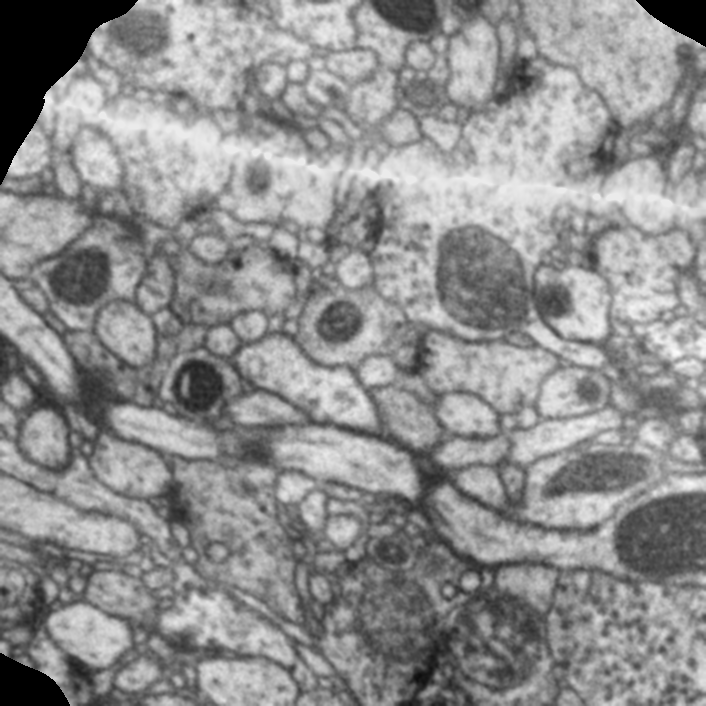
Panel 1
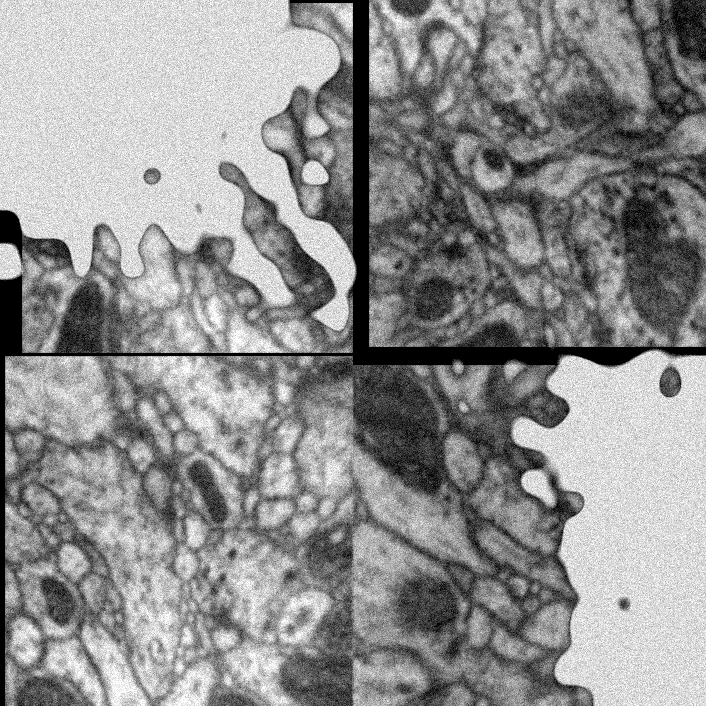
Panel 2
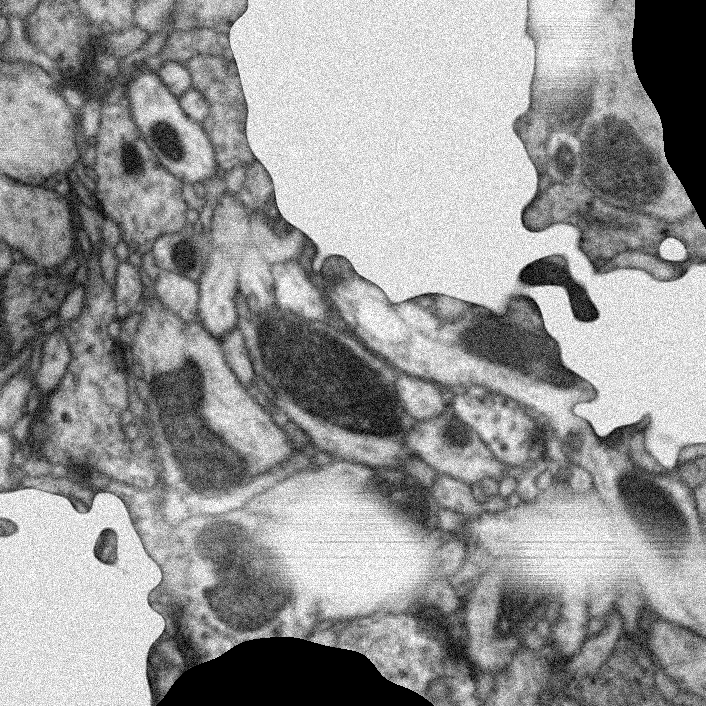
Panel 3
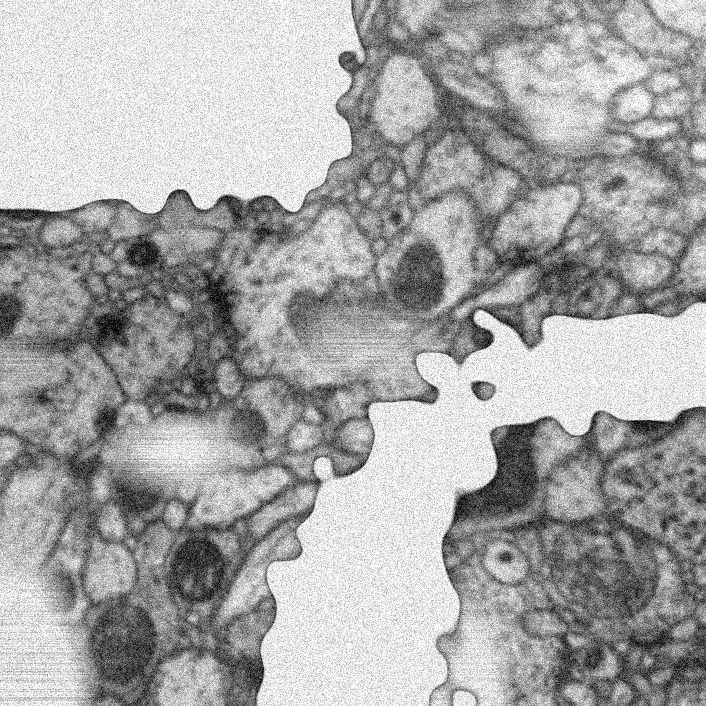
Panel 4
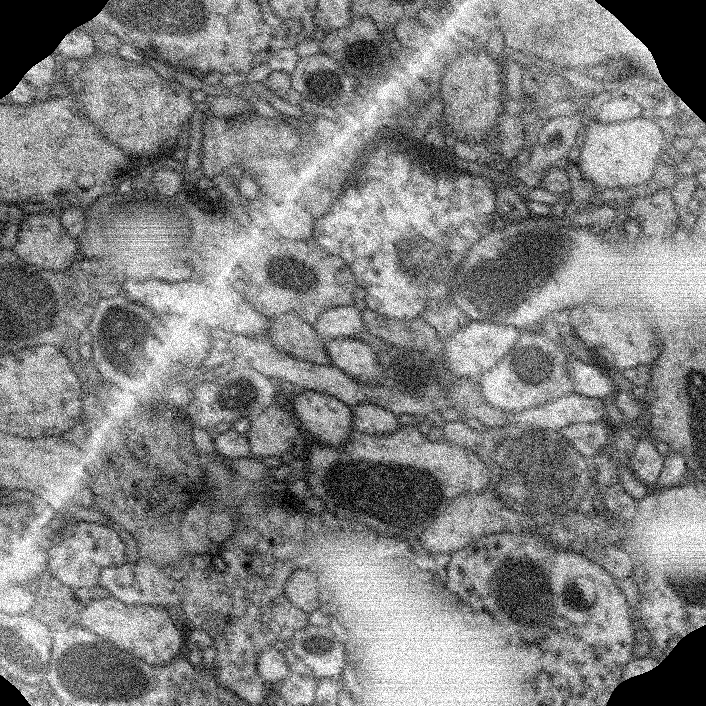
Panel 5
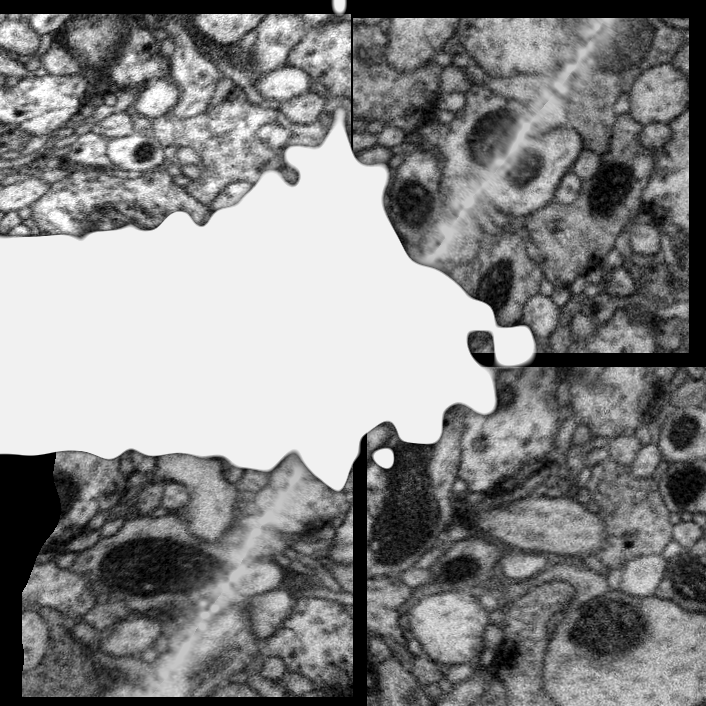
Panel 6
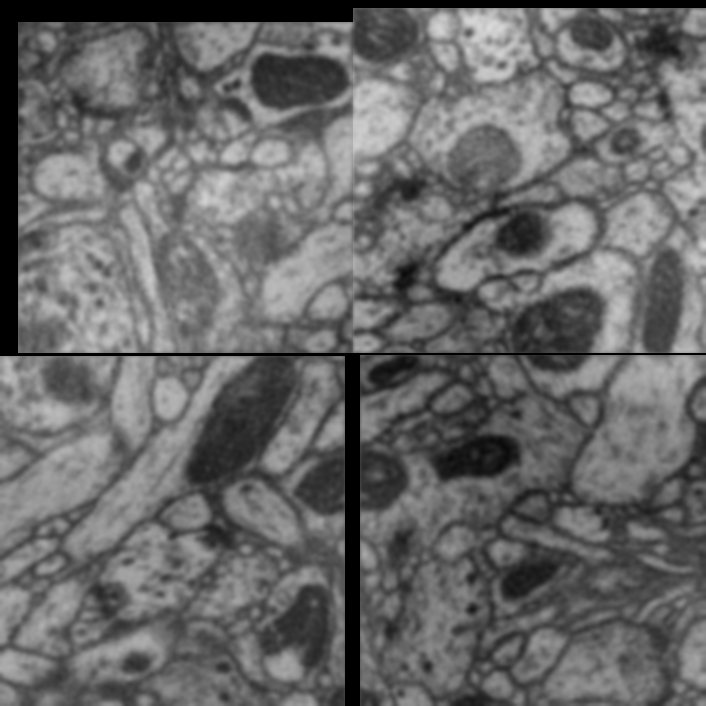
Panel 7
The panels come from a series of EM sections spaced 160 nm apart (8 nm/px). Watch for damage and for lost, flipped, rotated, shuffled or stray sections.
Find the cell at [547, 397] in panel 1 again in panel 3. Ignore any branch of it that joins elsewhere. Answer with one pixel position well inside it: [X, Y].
[452, 448]

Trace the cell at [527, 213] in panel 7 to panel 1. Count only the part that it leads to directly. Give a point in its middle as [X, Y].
[275, 363]

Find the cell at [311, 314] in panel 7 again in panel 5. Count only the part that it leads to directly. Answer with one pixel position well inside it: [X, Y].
[274, 431]

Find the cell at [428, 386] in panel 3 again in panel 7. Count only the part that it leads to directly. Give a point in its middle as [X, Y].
[187, 513]

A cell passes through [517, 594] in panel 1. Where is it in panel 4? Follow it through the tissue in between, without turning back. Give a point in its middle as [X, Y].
[575, 494]

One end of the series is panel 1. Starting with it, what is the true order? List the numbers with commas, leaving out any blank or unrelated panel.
1, 4, 5, 6, 3, 2, 7

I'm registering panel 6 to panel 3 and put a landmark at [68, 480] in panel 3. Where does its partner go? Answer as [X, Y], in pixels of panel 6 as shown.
[179, 158]

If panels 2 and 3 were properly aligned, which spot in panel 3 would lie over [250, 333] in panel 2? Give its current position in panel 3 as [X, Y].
[152, 289]

